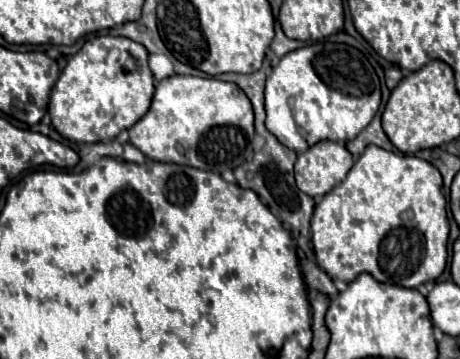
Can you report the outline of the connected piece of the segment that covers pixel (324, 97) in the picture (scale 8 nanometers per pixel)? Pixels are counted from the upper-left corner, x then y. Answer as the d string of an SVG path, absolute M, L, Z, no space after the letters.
M324 39L280 59L266 79L264 107L268 131L288 149L302 153L324 139L354 139L380 107L380 81L356 47Z

